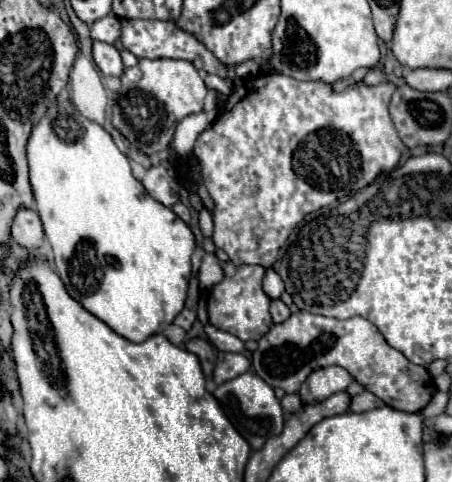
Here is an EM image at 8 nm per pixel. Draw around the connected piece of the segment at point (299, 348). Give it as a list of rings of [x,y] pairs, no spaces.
[[[298,312],[292,314],[286,322],[274,324],[268,334],[264,334],[258,342],[258,350],[252,354],[252,370],[268,382],[272,388],[282,388],[286,394],[296,394],[300,384],[308,378],[310,372],[324,368],[324,366],[344,366],[356,382],[360,382],[366,390],[382,398],[388,406],[404,412],[420,412],[432,398],[432,378],[424,366],[418,366],[418,380],[416,380],[416,366],[396,348],[392,348],[384,336],[378,332],[374,324],[370,324],[362,316],[354,316],[348,320],[336,320],[336,318],[326,318],[326,316],[316,316],[310,312]]]

